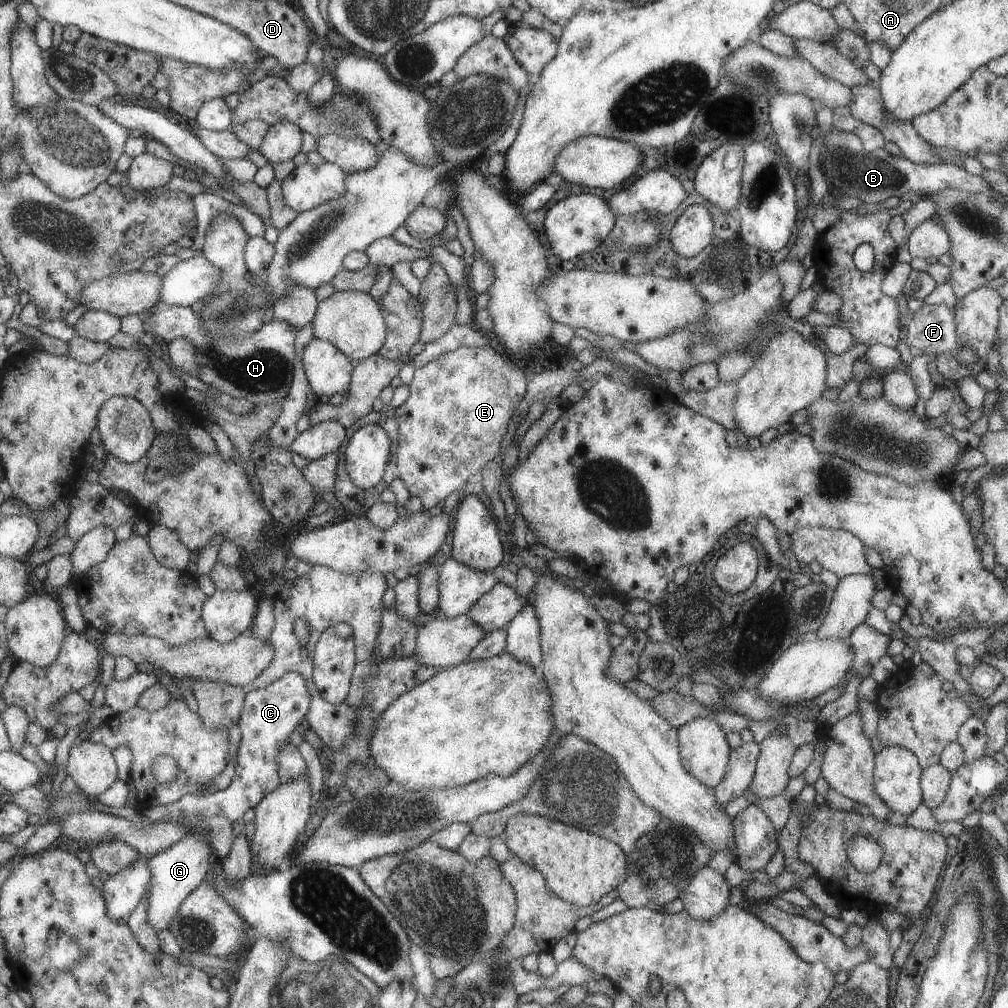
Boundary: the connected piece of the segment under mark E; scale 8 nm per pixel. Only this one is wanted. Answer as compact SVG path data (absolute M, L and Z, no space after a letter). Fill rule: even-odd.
M494 345L460 346L415 368L409 389L408 400L394 409L400 433L396 444L396 466L398 477L404 481L412 498L420 498L423 508L429 510L459 491L472 474L480 472L484 464L500 452L514 408L518 408L523 399L516 392L526 392L526 376L522 374L522 368L508 360L508 353Z

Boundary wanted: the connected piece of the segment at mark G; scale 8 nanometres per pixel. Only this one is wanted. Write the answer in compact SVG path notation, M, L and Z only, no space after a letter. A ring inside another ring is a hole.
M188 833L180 842L172 845L168 850L159 852L156 856L146 859L150 868L150 894L148 894L148 912L146 912L146 922L155 931L168 929L178 906L189 893L192 893L202 881L205 880L206 870L210 866L210 842L208 836Z

